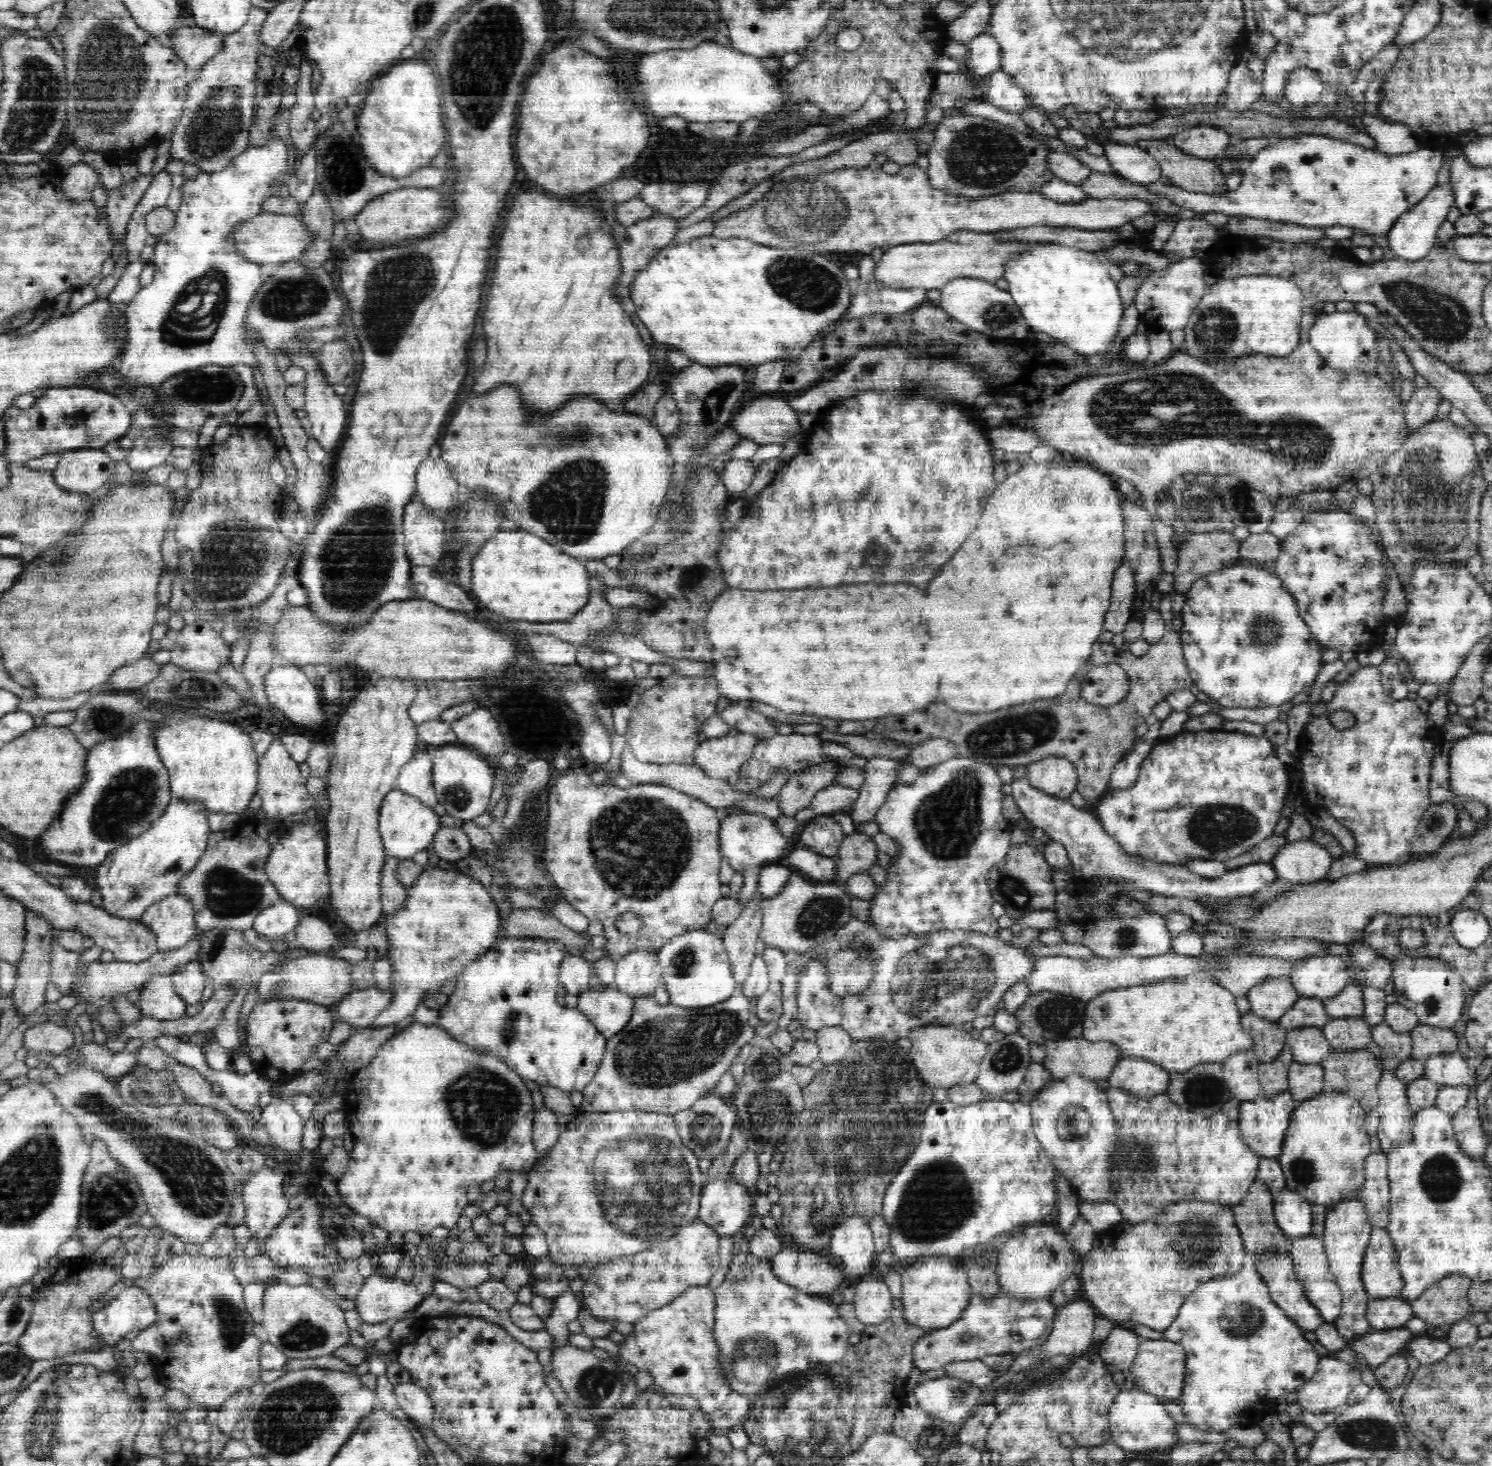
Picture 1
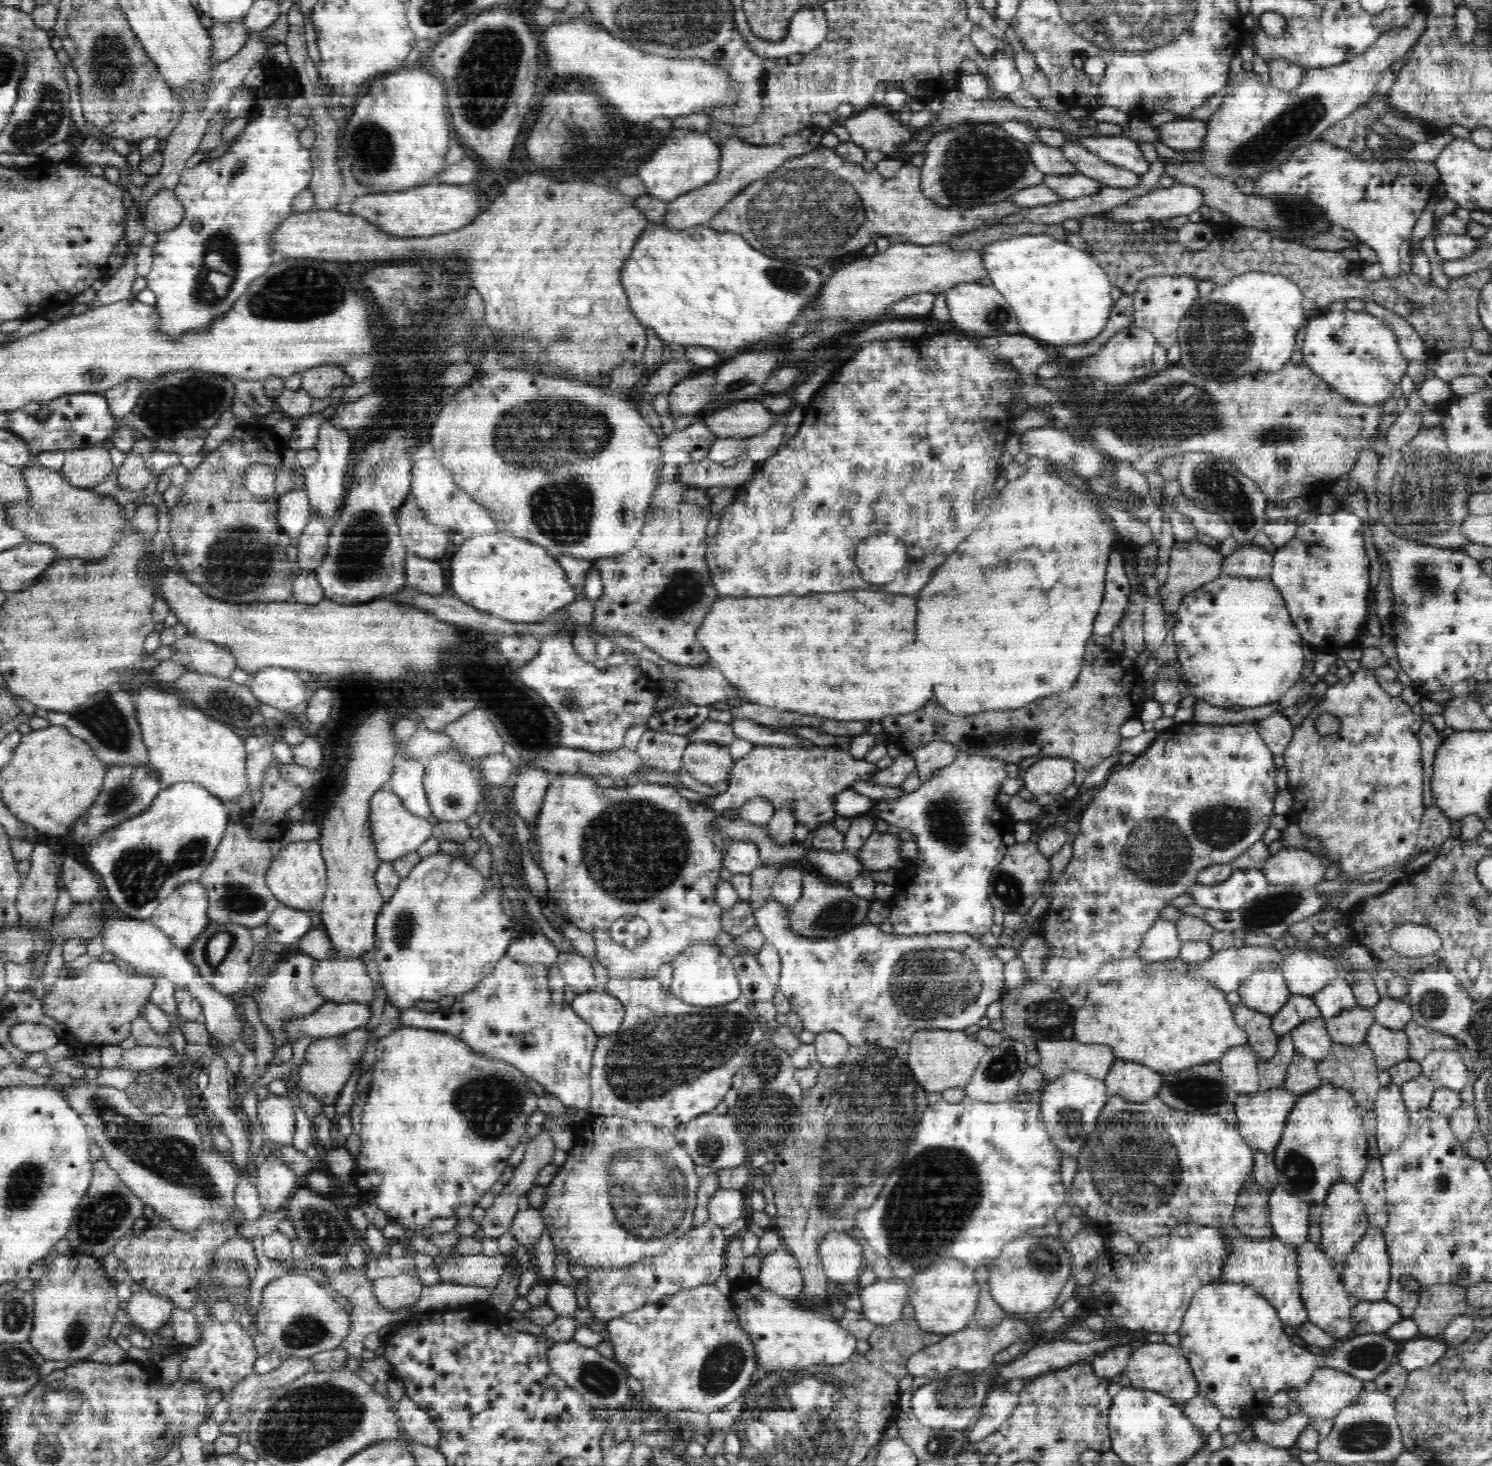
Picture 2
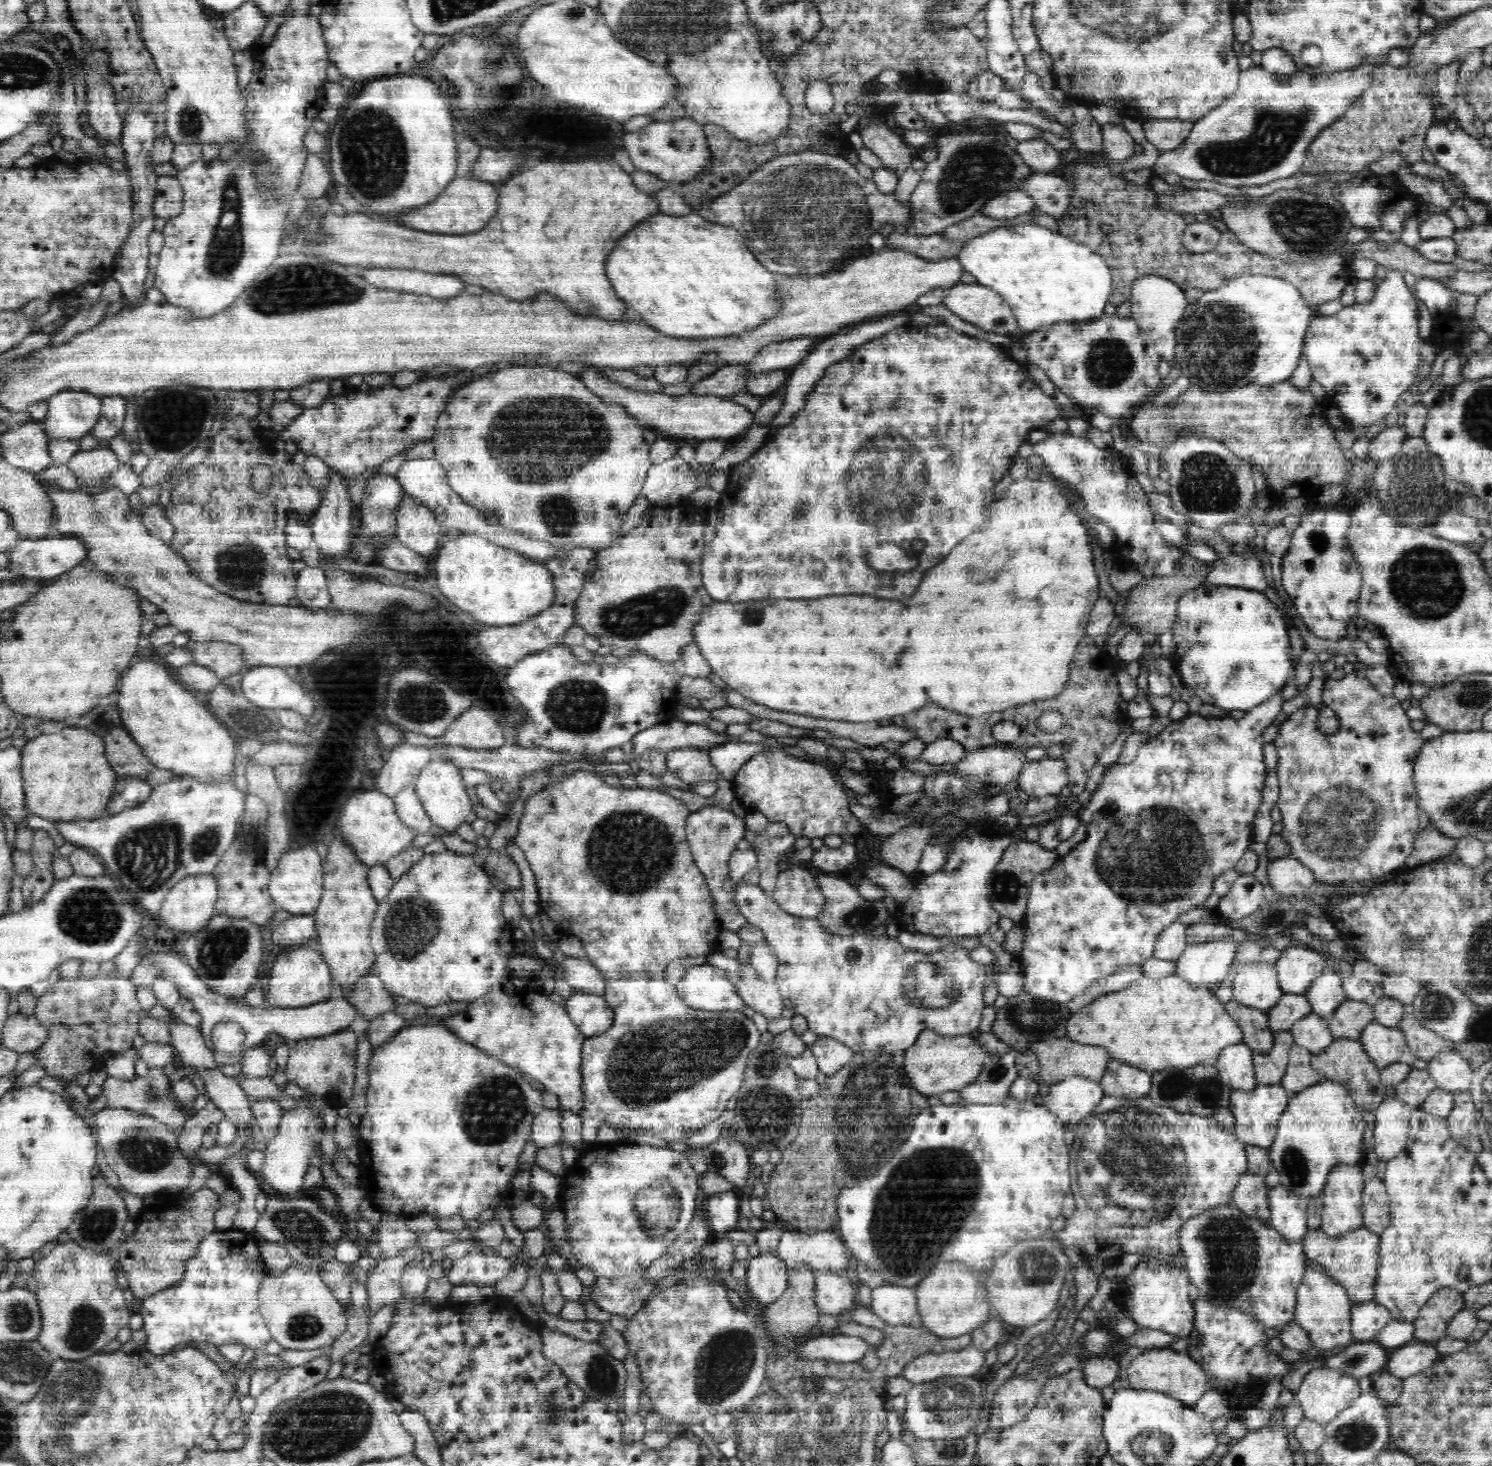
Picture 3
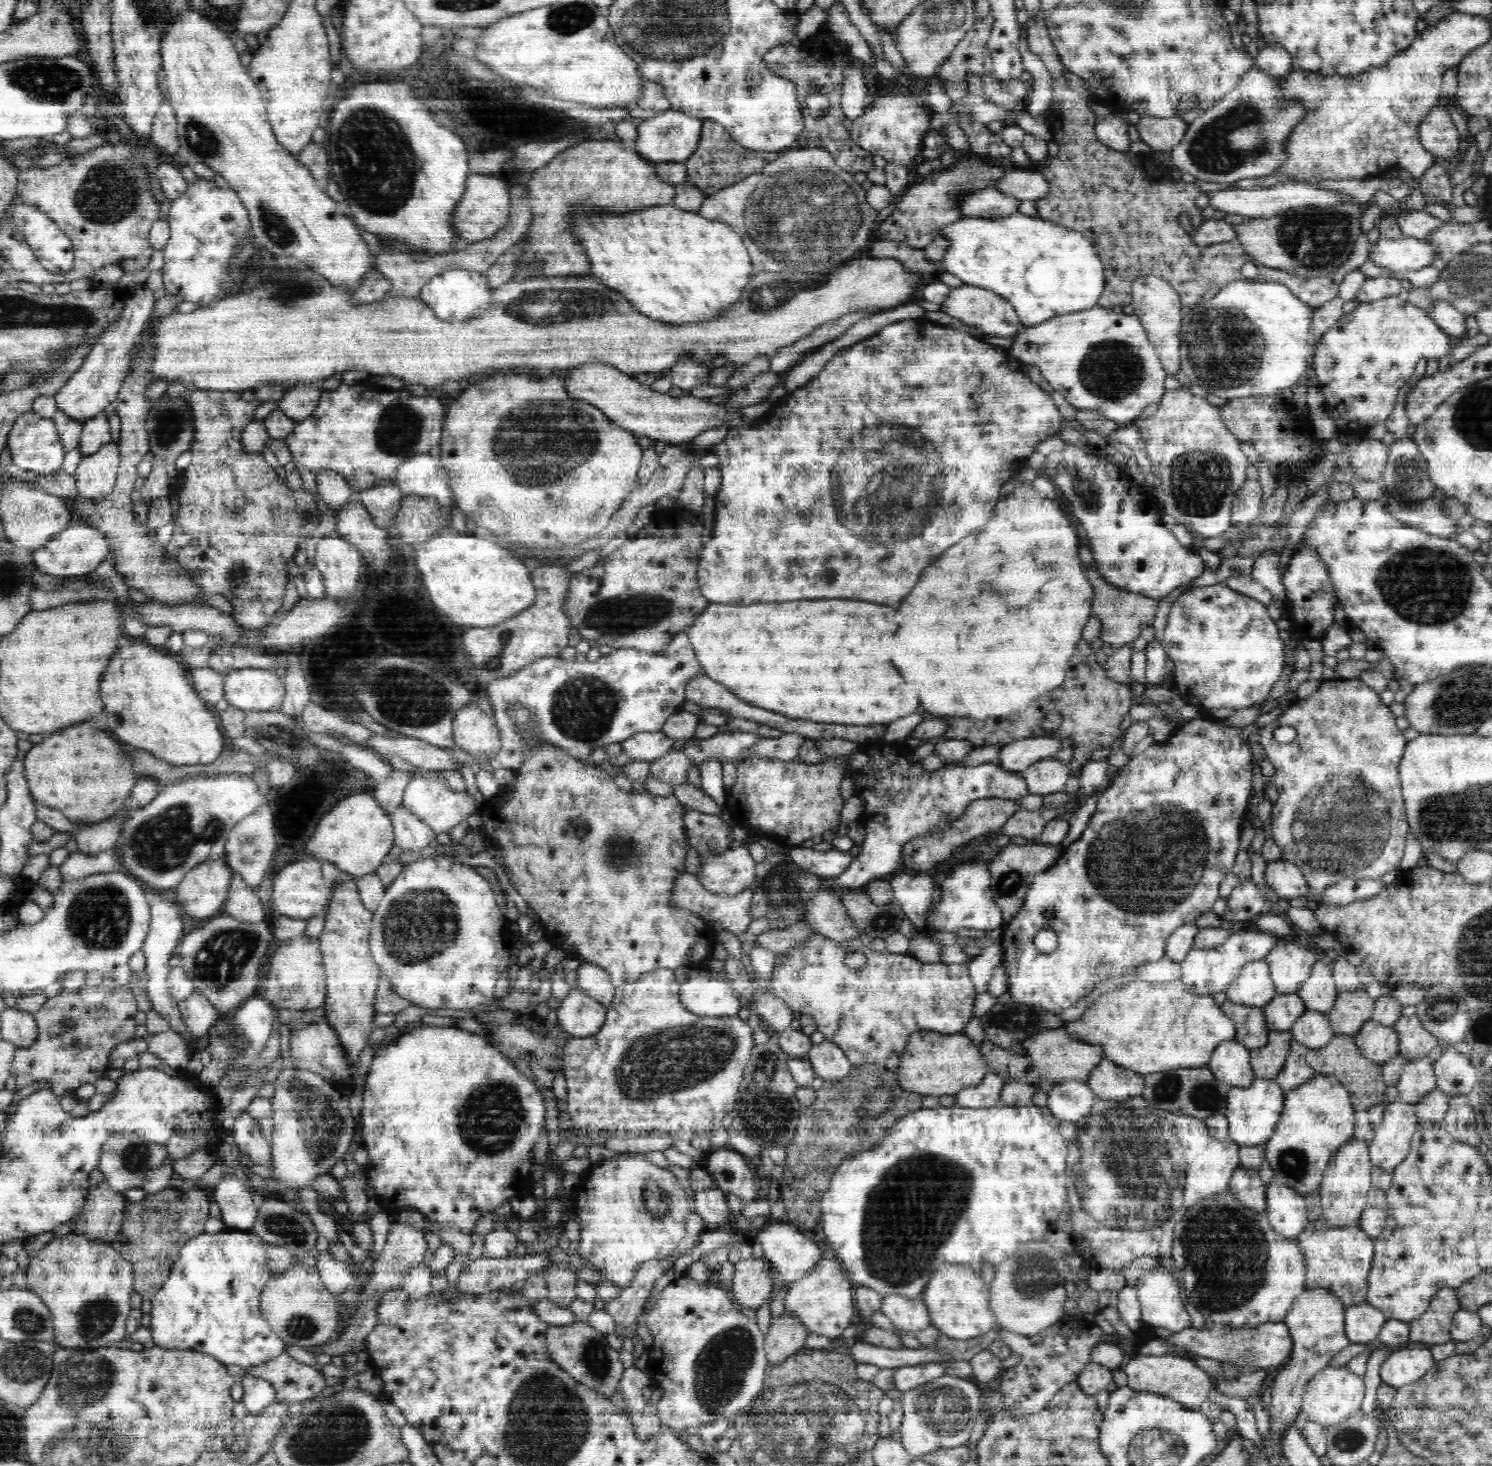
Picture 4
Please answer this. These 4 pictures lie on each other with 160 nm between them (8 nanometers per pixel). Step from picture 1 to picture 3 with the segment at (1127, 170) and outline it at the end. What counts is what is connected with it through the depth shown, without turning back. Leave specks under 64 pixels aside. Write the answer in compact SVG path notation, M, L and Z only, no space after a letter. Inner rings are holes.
M941 92L935 94L938 108L946 115L950 122L962 122L970 117L991 118L1000 122L1019 122L1030 124L1050 134L1058 134L1068 138L1068 127L1056 121L1032 113L1030 109L1001 108L994 101L977 101L969 94L956 94L956 92ZM1108 123L1101 125L1103 144L1101 147L1102 154L1105 158L1122 162L1132 158L1134 160L1135 142L1132 136L1125 130L1123 125Z

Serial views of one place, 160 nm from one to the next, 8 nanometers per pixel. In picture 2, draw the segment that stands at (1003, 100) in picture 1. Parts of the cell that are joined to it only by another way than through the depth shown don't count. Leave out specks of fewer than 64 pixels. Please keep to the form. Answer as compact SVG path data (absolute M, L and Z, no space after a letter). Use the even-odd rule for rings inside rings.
M1004 50L995 53L989 60L986 76L993 94L1007 97L1021 88L1022 76L1015 66L1015 61Z

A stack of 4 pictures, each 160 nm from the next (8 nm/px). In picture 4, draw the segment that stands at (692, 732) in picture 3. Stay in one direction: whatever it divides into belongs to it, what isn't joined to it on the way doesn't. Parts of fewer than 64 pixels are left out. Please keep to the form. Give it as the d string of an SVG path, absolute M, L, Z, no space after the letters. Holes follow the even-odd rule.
M640 732L621 742L623 752L632 760L653 761L664 757L676 740L666 738L663 732Z

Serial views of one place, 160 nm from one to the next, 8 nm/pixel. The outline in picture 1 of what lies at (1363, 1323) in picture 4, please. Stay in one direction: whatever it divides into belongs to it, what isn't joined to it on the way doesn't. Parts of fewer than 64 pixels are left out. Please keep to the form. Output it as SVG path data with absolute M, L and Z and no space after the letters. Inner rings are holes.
M1398 1297L1381 1299L1370 1298L1365 1312L1369 1324L1374 1331L1386 1331L1402 1327L1415 1317L1410 1301Z

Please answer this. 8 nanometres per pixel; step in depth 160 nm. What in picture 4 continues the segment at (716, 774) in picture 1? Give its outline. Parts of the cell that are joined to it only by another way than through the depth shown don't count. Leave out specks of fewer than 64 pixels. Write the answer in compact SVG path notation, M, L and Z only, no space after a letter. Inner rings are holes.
M670 750L664 757L650 761L649 774L658 782L667 782L672 787L686 783L688 768L696 766L684 755L684 750Z

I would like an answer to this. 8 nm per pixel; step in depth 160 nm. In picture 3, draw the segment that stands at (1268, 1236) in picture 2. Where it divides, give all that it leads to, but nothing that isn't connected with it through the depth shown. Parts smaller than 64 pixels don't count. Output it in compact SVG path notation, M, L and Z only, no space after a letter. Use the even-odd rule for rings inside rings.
M1247 1171L1237 1182L1231 1202L1244 1215L1268 1222L1271 1215L1267 1197L1269 1189L1262 1175Z

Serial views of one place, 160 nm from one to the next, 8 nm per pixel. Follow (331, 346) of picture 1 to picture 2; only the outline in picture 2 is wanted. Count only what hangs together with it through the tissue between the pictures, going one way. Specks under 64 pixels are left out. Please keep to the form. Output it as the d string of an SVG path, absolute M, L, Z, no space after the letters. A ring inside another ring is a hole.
M335 364L308 368L302 374L301 386L312 397L328 399L334 388L344 380L345 372Z

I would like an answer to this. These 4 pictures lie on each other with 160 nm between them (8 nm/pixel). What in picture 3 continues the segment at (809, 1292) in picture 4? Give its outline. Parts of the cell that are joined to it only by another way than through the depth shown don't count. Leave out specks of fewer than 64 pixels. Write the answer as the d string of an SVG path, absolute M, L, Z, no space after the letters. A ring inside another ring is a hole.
M816 1271L816 1308L820 1314L832 1314L835 1318L841 1313L851 1313L856 1306L857 1293L856 1287L853 1284L853 1279L846 1277L846 1275L836 1275L830 1271Z

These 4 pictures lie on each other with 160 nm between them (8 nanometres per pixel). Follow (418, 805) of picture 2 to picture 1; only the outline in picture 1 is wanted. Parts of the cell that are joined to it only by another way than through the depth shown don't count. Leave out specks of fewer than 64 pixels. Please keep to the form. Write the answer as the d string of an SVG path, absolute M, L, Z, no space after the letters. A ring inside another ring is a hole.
M422 747L415 753L415 756L401 768L394 789L418 797L422 804L433 808L437 804L433 787L433 756L426 753Z

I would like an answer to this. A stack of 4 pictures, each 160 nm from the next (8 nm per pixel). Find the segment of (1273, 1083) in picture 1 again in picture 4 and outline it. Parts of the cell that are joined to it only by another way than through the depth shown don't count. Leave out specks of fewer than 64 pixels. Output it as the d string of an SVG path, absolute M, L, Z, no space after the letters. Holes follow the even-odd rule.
M1270 1031L1267 1043L1259 1049L1249 1049L1251 1067L1256 1079L1275 1080L1285 1067L1293 1035L1290 1031Z

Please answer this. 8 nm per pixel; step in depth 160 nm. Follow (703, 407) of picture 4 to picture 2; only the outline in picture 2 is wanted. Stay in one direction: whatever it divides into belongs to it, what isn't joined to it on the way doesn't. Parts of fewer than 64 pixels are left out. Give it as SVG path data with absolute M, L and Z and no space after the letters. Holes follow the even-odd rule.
M740 401L721 411L714 411L708 419L695 417L702 422L717 438L748 438L768 430L781 414L772 413L760 401Z

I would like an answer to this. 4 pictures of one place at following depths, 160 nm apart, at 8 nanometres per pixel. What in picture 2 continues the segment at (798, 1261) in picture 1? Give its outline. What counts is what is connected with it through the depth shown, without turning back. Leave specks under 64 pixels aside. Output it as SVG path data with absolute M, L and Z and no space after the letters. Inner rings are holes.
M775 1250L763 1257L758 1276L765 1288L781 1296L798 1298L806 1284L797 1257L786 1250Z

